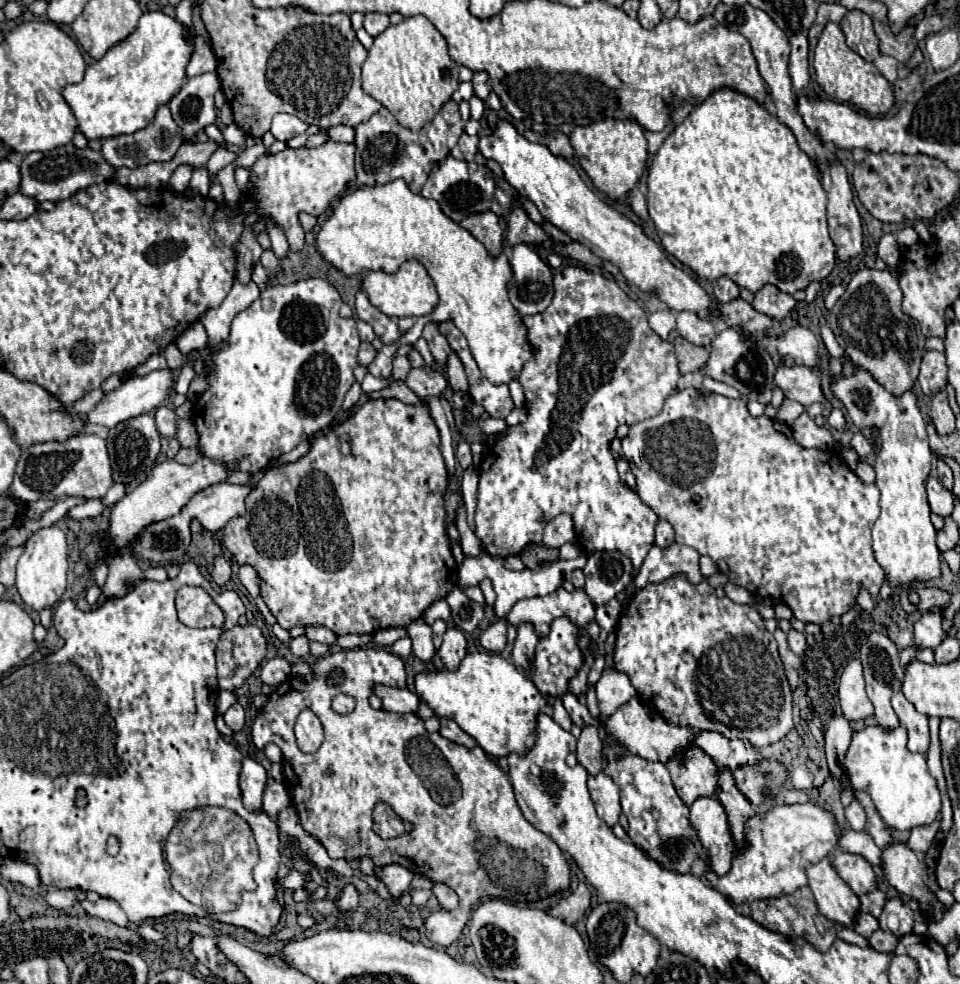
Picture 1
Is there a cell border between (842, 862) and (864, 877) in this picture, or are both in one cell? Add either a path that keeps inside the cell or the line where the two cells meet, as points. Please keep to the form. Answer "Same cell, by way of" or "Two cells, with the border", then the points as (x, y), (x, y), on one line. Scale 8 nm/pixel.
Same cell, by way of (843, 869)

